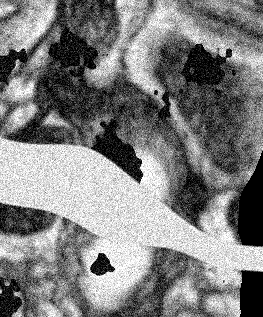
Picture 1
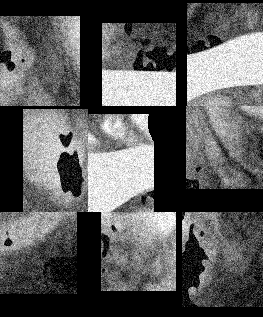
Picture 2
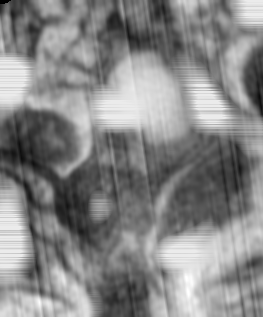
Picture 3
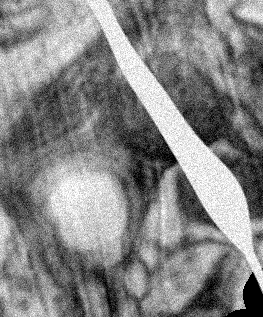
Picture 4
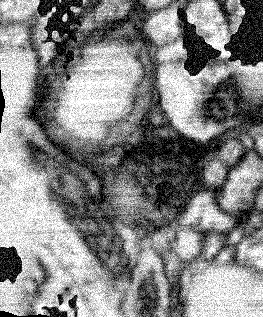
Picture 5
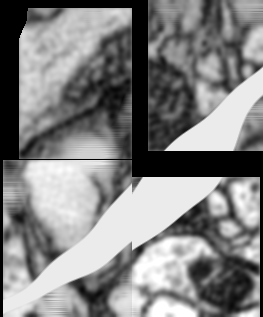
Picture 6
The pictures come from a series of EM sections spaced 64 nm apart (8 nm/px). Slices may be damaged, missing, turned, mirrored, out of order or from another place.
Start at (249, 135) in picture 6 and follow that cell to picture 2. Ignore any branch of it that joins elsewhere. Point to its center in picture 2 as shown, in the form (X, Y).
(234, 180)

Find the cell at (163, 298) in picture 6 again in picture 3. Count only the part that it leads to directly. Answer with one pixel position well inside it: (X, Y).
(55, 37)

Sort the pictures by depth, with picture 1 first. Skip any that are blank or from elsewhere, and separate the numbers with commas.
1, 2, 3, 4, 5, 6

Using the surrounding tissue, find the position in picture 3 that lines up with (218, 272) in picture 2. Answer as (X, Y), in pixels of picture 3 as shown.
(143, 215)

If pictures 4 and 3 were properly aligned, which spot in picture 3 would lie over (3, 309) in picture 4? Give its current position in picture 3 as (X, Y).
(221, 4)

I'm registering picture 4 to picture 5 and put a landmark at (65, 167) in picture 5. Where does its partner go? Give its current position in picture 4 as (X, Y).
(53, 125)

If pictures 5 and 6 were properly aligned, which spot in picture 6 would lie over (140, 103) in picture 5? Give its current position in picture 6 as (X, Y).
(107, 199)

